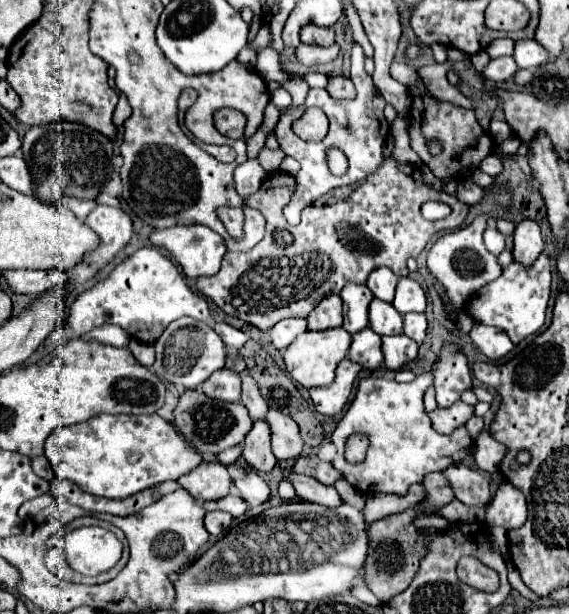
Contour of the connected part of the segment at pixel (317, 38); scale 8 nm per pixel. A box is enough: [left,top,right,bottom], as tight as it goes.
[300,25,334,47]

